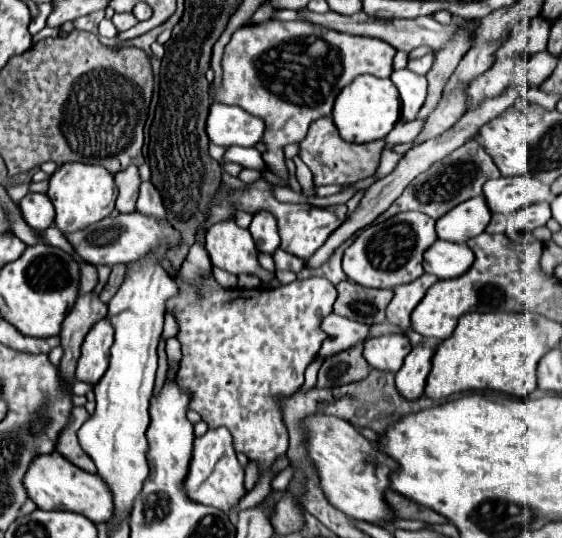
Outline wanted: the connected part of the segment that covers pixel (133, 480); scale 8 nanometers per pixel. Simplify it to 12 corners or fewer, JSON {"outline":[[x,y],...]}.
{"outline":[[167,246],[125,264],[111,366],[77,432],[123,520],[149,476]]}

